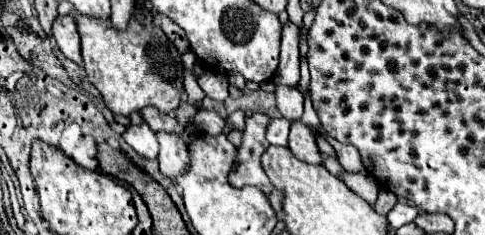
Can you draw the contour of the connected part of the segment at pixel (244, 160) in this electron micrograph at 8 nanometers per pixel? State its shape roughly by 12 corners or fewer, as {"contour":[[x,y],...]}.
{"contour":[[269,115],[245,119],[241,147],[229,173],[233,187],[259,187],[277,219],[283,195],[271,185],[259,161],[269,147]]}

